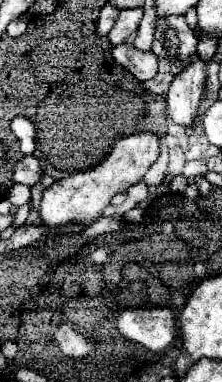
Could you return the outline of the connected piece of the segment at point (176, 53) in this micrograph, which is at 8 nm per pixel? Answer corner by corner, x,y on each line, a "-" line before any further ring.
163,17
155,23
153,51
159,55
159,73
177,75
189,63
189,55
197,51
199,37
187,25
185,17

